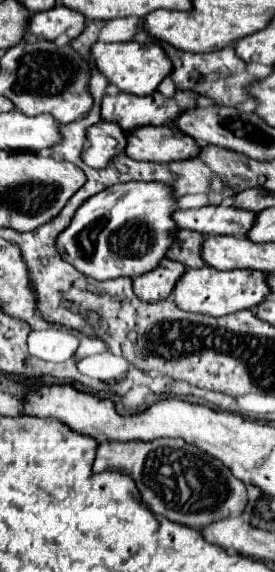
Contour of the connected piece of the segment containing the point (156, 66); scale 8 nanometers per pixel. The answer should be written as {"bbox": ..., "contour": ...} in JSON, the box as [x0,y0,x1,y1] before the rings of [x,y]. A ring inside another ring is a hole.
{"bbox":[92,42,172,96],"contour":[[[96,42],[92,46],[92,54],[96,58],[98,70],[108,78],[110,84],[118,86],[122,92],[136,94],[136,96],[148,96],[148,94],[156,92],[158,84],[172,72],[172,62],[170,62],[166,50],[158,42],[150,42],[150,44],[138,44],[138,42],[104,44],[104,42]]]}

